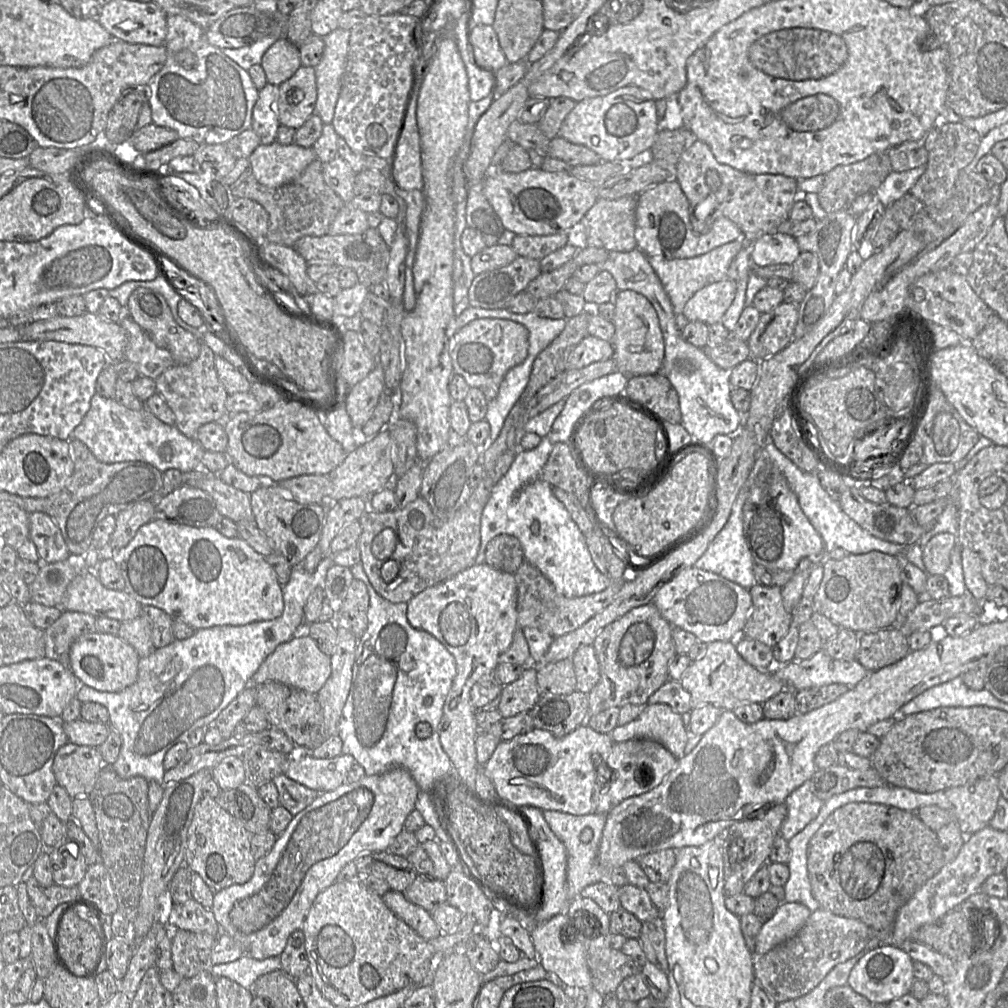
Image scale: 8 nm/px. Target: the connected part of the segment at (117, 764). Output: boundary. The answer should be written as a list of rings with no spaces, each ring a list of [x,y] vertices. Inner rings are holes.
[[[329,555],[322,558],[313,572],[292,569],[289,581],[282,587],[284,610],[276,619],[241,626],[222,625],[198,629],[188,639],[175,639],[168,646],[156,649],[148,657],[140,658],[136,682],[120,692],[101,692],[80,685],[76,698],[81,703],[93,702],[106,707],[109,712],[109,726],[122,739],[119,756],[111,765],[114,771],[122,778],[142,776],[148,781],[164,784],[163,761],[167,751],[177,743],[187,743],[191,733],[197,728],[213,725],[220,713],[251,684],[254,674],[276,647],[306,631],[304,606],[312,592],[323,586],[327,571],[333,564],[332,556]]]

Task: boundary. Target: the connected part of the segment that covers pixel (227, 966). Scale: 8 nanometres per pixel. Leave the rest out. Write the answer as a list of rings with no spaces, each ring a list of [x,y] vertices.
[[[243,955],[235,961],[205,966],[205,968],[208,968],[215,978],[227,977],[242,987],[251,989],[259,976],[281,969],[281,962],[279,957],[258,960],[249,955]]]

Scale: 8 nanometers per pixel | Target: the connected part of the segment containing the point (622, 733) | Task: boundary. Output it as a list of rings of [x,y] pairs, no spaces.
[[[647,704],[635,720],[623,726],[616,726],[609,735],[614,743],[633,739],[657,741],[679,759],[685,755],[689,734],[682,716],[670,706]]]

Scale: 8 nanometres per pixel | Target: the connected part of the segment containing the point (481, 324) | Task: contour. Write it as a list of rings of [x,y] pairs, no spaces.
[[[479,318],[460,328],[450,344],[454,374],[462,376],[471,388],[480,389],[487,401],[493,400],[506,373],[528,355],[529,332],[518,322],[498,318]]]

